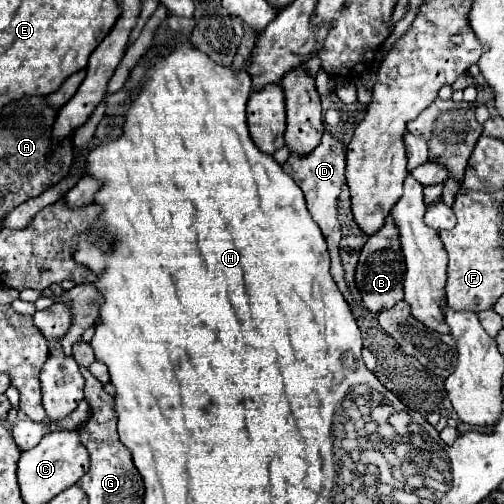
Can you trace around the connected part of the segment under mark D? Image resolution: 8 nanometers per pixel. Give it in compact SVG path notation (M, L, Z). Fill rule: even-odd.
M325 131L321 143L315 147L315 151L311 155L307 155L307 157L291 155L287 159L287 163L283 165L283 171L301 187L301 191L305 195L307 211L313 217L313 221L319 225L319 229L327 241L327 249L331 253L331 275L333 275L339 291L345 295L345 299L351 301L351 293L349 293L349 287L345 283L343 267L341 267L341 259L339 259L341 227L337 221L337 201L339 201L341 189L345 185L345 151L343 151L343 145L331 133Z

